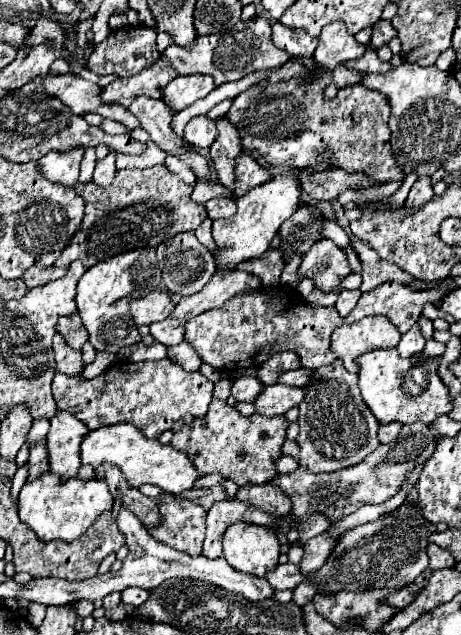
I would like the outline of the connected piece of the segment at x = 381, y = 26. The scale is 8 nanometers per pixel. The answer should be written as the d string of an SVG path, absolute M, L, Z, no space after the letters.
M378 20L376 24L372 24L372 38L370 38L370 46L372 48L380 48L380 46L384 46L390 38L394 38L396 34L394 34L394 28L392 28L392 24L388 22L388 20Z

